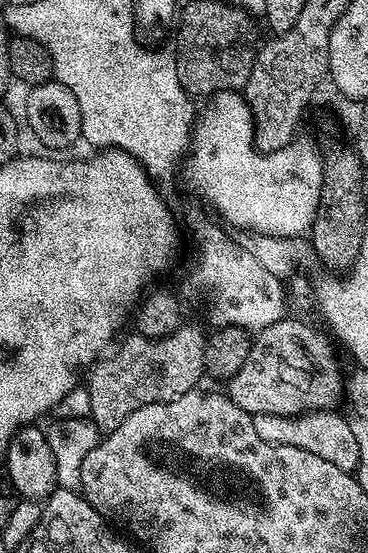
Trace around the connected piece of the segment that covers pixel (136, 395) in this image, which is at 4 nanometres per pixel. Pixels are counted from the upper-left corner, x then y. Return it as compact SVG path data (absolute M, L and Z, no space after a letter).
M182 324L166 334L169 334L166 338L157 338L152 342L152 337L130 332L93 363L87 374L90 394L88 417L97 425L98 431L108 432L119 428L119 424L123 424L131 412L147 404L175 400L198 389L200 382L197 381L206 377L205 330Z

